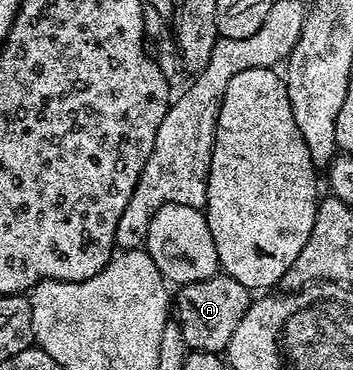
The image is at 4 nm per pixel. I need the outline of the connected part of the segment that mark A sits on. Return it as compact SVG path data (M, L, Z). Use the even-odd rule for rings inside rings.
M215 275L198 281L195 285L183 285L178 292L178 318L176 324L183 332L184 343L190 351L203 349L206 353L221 354L228 342L232 339L232 333L236 327L240 327L240 321L250 307L252 300L251 290L244 287L244 283L236 283L236 279L225 275Z

